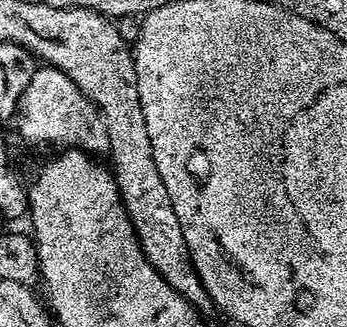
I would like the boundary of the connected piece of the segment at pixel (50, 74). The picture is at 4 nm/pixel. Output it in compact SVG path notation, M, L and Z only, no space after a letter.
M39 68L19 97L19 134L31 146L59 146L76 151L95 152L107 144L107 133L94 104L60 70Z

